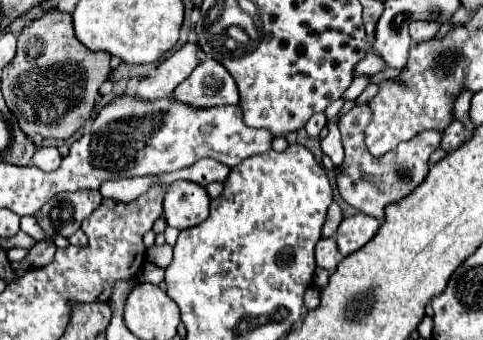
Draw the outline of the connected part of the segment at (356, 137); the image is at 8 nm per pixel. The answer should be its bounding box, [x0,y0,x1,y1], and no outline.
[338,105,442,221]

